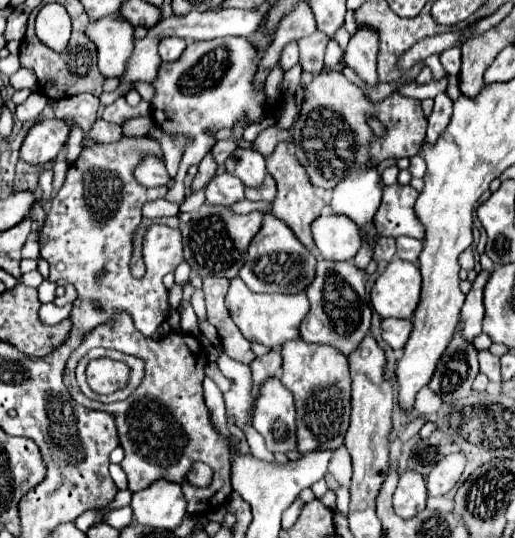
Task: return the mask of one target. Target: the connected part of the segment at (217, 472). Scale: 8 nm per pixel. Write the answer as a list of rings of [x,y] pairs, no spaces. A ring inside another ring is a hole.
[[[122,313],[120,317],[116,317],[116,321],[110,321],[110,325],[96,327],[84,339],[84,343],[72,353],[72,357],[66,363],[66,371],[64,371],[64,383],[70,389],[70,395],[74,397],[74,401],[78,401],[80,405],[88,409],[100,409],[116,417],[120,445],[126,449],[126,457],[120,465],[128,475],[128,489],[140,491],[158,479],[180,483],[184,497],[188,501],[186,509],[190,515],[206,515],[222,507],[226,503],[226,497],[230,497],[232,493],[230,451],[226,447],[226,441],[222,441],[220,433],[216,433],[214,425],[210,423],[210,415],[202,399],[202,379],[204,379],[206,365],[208,365],[206,349],[194,335],[168,333],[160,341],[154,341],[138,333],[138,329],[134,329],[130,315]],[[94,347],[120,349],[123,353],[142,357],[146,361],[144,383],[126,401],[110,403],[110,405],[96,403],[88,399],[80,391],[80,387],[74,383],[76,381],[74,371],[76,371],[78,361]],[[194,461],[204,461],[206,465],[214,469],[214,481],[210,487],[192,489],[184,481],[184,475],[188,473],[190,463]]]

